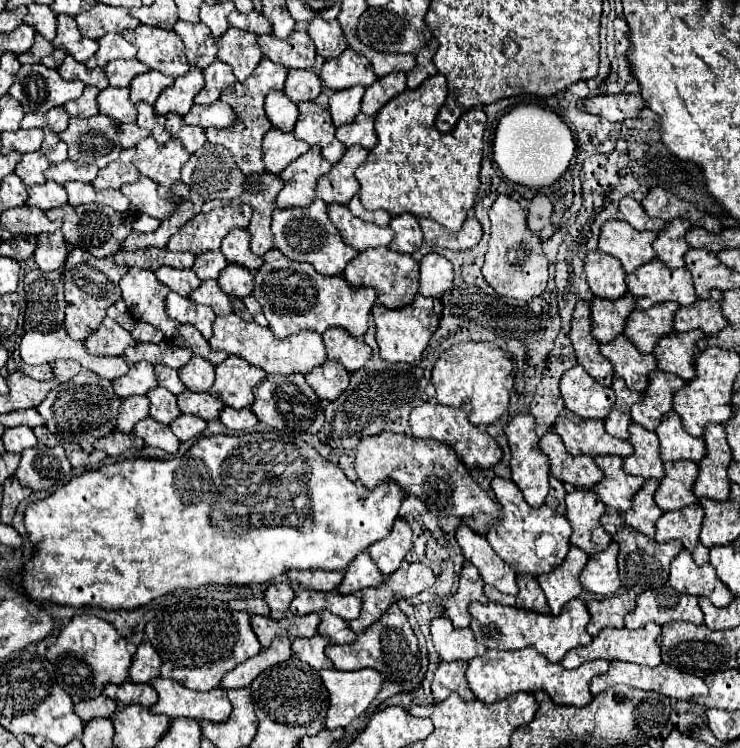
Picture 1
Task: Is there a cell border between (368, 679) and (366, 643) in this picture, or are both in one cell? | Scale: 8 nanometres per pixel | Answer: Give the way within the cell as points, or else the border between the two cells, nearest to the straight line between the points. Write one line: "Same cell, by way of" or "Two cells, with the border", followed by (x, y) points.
Two cells, with the border (333, 667), (339, 669), (340, 671), (359, 671), (363, 668), (372, 668), (378, 670), (378, 673), (380, 673), (380, 675), (383, 675), (385, 680)

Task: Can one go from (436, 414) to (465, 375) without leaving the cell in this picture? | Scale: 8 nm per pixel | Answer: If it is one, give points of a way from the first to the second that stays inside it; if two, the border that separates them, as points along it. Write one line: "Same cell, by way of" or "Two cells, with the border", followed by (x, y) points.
Two cells, with the border (437, 404), (452, 406), (453, 408), (460, 408), (466, 404), (470, 405), (469, 422), (482, 431), (486, 430)

